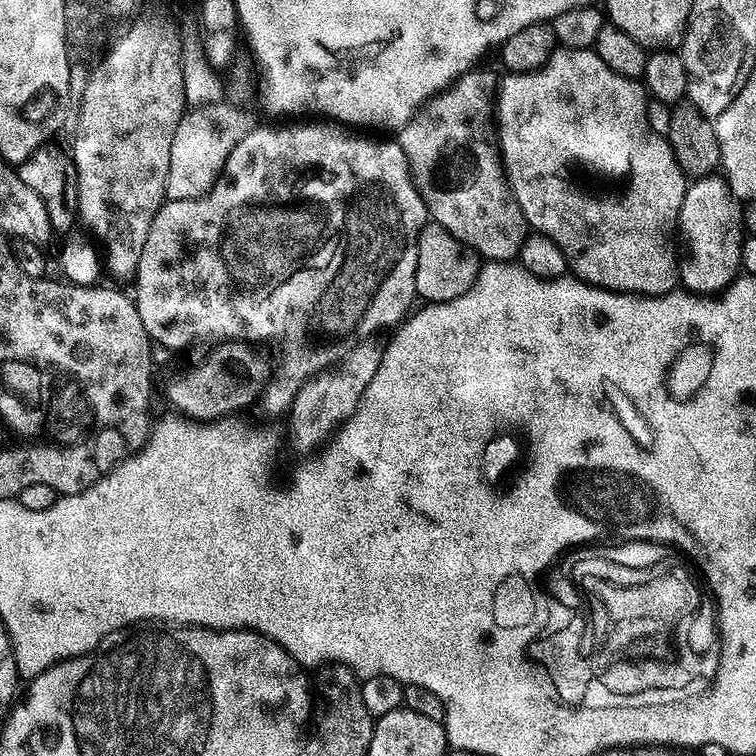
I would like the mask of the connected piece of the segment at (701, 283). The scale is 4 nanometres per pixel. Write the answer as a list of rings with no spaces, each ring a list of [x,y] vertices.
[[[713,174],[693,179],[686,190],[686,198],[680,211],[679,235],[684,235],[688,243],[688,256],[692,260],[681,259],[678,264],[678,280],[692,294],[720,294],[741,275],[740,259],[742,246],[746,239],[744,230],[744,210],[741,201],[728,189],[723,175]]]

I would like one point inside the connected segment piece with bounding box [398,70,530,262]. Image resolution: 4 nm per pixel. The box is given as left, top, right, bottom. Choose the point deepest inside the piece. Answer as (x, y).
(456, 166)

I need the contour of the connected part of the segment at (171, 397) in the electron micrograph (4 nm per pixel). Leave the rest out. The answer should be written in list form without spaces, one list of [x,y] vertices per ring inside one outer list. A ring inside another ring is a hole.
[[[224,342],[213,347],[212,354],[197,362],[193,368],[180,372],[168,384],[168,400],[181,417],[195,422],[220,422],[239,408],[257,403],[258,384],[256,372],[248,368],[248,356],[234,342]]]

